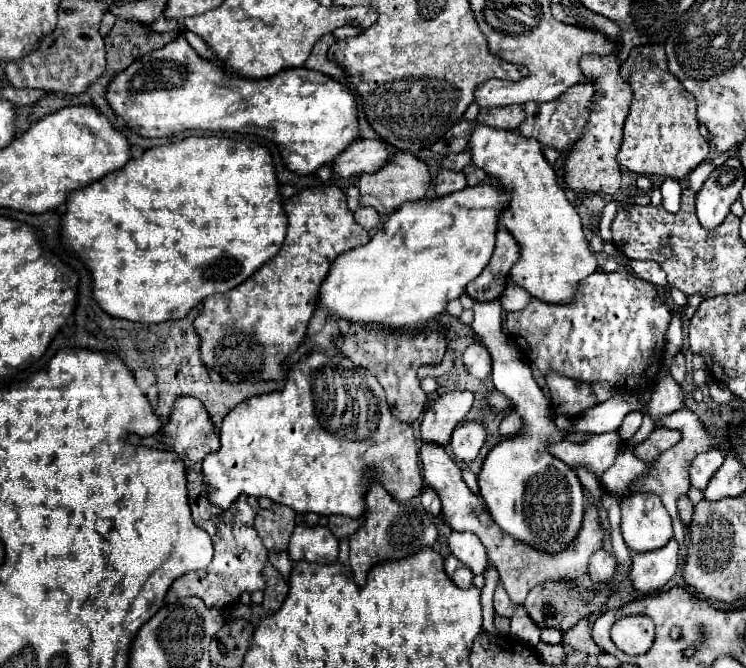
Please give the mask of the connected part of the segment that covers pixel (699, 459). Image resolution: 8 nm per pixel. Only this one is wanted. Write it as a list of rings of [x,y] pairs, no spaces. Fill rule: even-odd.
[[[710,448],[708,452],[696,456],[690,466],[688,466],[688,474],[690,474],[690,486],[704,490],[708,480],[712,478],[712,474],[722,466],[724,462],[724,452]]]

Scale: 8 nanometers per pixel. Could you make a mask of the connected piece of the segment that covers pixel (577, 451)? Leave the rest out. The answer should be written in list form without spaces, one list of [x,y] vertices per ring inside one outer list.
[[[606,432],[606,434],[594,434],[586,442],[562,440],[554,444],[550,452],[558,456],[562,462],[566,462],[570,468],[584,466],[588,472],[600,478],[600,474],[612,466],[620,444],[622,440],[618,432]]]

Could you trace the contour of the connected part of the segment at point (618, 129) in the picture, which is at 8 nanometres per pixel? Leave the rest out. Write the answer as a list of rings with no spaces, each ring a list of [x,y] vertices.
[[[588,54],[580,60],[580,68],[584,76],[594,84],[596,96],[592,98],[592,106],[590,106],[592,116],[584,128],[584,134],[568,154],[566,168],[564,168],[564,182],[574,192],[614,194],[620,188],[620,164],[616,162],[616,154],[622,142],[622,126],[630,108],[632,90],[618,72],[620,64],[616,54],[610,56]]]

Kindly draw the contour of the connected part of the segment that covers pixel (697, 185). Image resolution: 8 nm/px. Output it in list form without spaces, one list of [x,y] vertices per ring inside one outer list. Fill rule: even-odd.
[[[704,162],[704,164],[696,166],[696,168],[690,172],[690,176],[688,176],[688,186],[690,186],[690,190],[700,192],[700,188],[702,188],[704,180],[708,178],[708,174],[710,174],[712,170],[714,170],[714,166],[712,166],[712,164],[708,164],[708,162]]]

